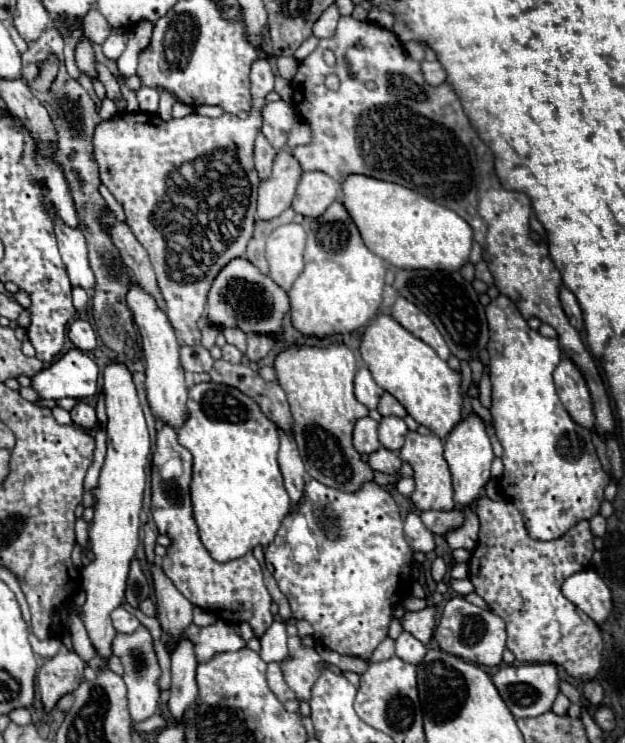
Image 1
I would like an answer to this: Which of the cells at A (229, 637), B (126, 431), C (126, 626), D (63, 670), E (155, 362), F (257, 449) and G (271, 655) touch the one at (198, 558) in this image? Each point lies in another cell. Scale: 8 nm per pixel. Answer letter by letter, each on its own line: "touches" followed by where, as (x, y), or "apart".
A: touches (226, 622)
B: touches (151, 453)
C: apart
D: apart
E: touches (170, 424)
F: touches (192, 508)
G: touches (267, 629)

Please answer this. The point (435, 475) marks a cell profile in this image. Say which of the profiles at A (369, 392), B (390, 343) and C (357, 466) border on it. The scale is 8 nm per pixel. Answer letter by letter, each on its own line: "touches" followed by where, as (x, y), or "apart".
A: apart
B: touches (437, 436)
C: apart

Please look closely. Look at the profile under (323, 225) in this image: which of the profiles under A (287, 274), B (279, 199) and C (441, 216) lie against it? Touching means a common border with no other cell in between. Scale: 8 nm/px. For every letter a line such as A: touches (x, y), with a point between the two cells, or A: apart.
A: touches (303, 260)
B: apart
C: touches (361, 235)

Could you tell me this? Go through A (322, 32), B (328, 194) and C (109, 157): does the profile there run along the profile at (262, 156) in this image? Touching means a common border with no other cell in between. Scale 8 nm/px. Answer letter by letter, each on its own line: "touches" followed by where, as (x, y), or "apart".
A: apart
B: apart
C: touches (253, 158)

